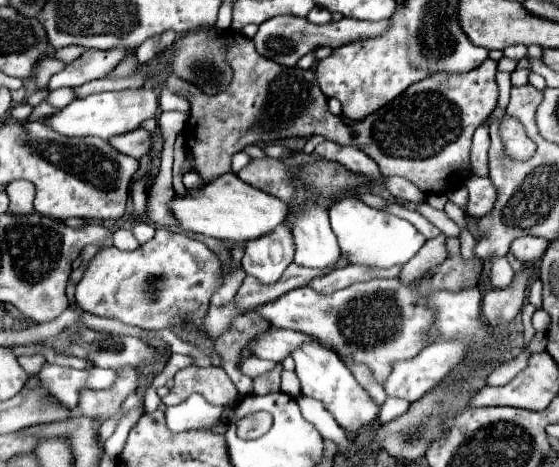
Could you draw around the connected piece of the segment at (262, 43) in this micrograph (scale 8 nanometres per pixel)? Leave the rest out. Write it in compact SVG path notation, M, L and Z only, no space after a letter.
M275 16L263 22L253 36L255 48L261 56L281 64L281 66L295 66L299 58L303 58L307 52L319 48L319 46L329 46L329 48L339 48L343 44L355 42L355 40L365 40L365 38L375 38L385 32L389 26L389 20L381 22L367 22L367 20L353 20L353 18L343 18L339 22L329 22L329 24L311 24L307 18L299 16Z

